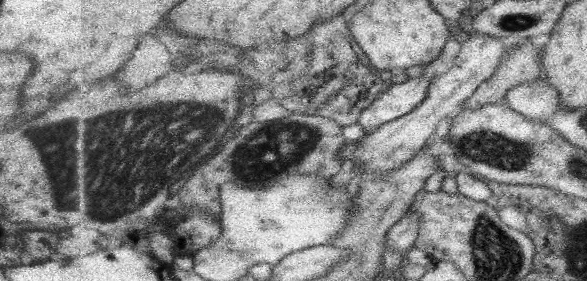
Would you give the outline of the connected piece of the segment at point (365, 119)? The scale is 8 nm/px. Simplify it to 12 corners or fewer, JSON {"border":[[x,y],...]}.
{"border":[[432,65],[422,76],[394,83],[363,111],[366,135],[424,102]]}

